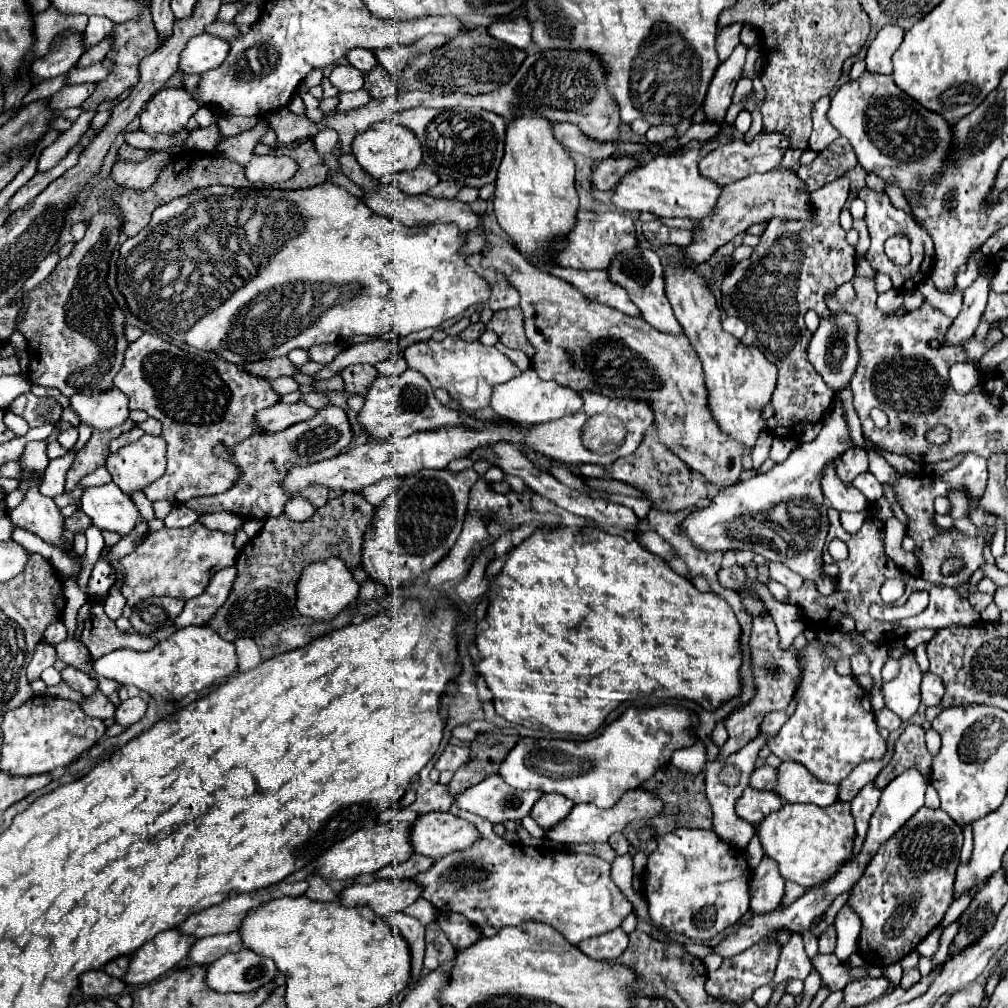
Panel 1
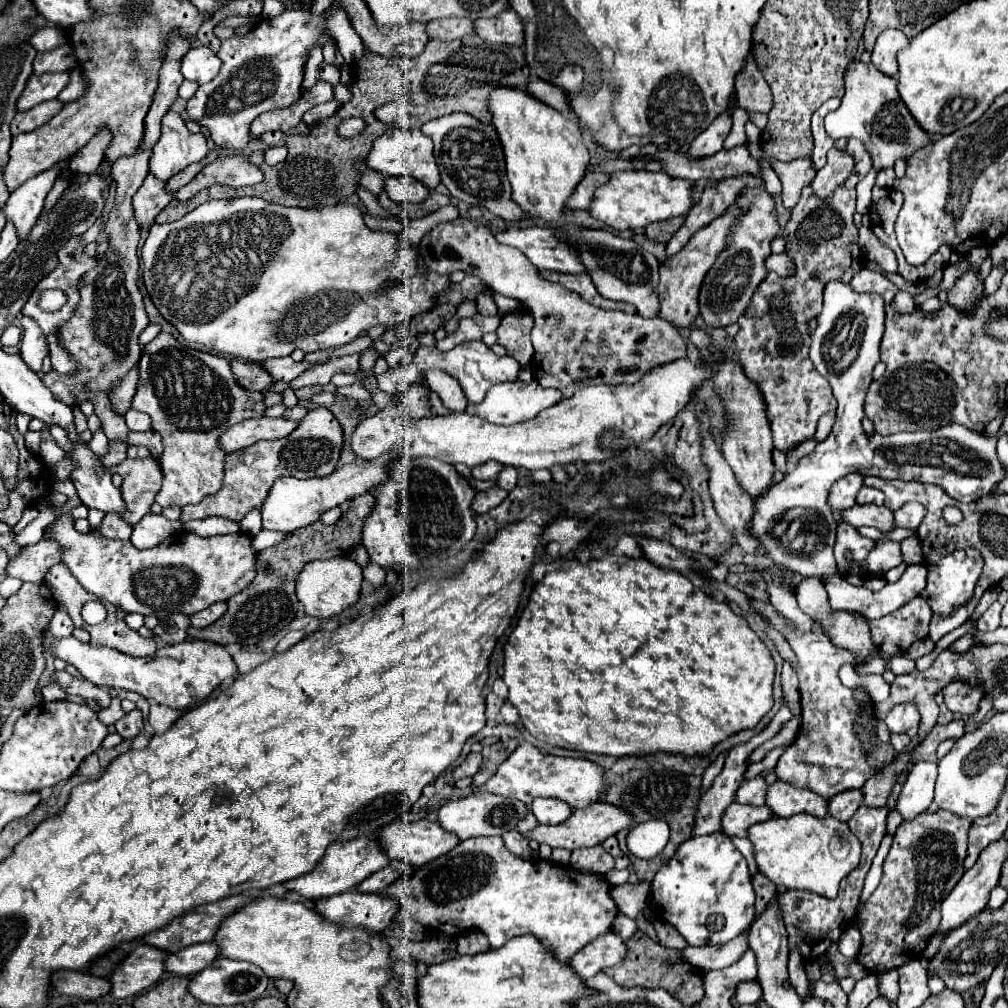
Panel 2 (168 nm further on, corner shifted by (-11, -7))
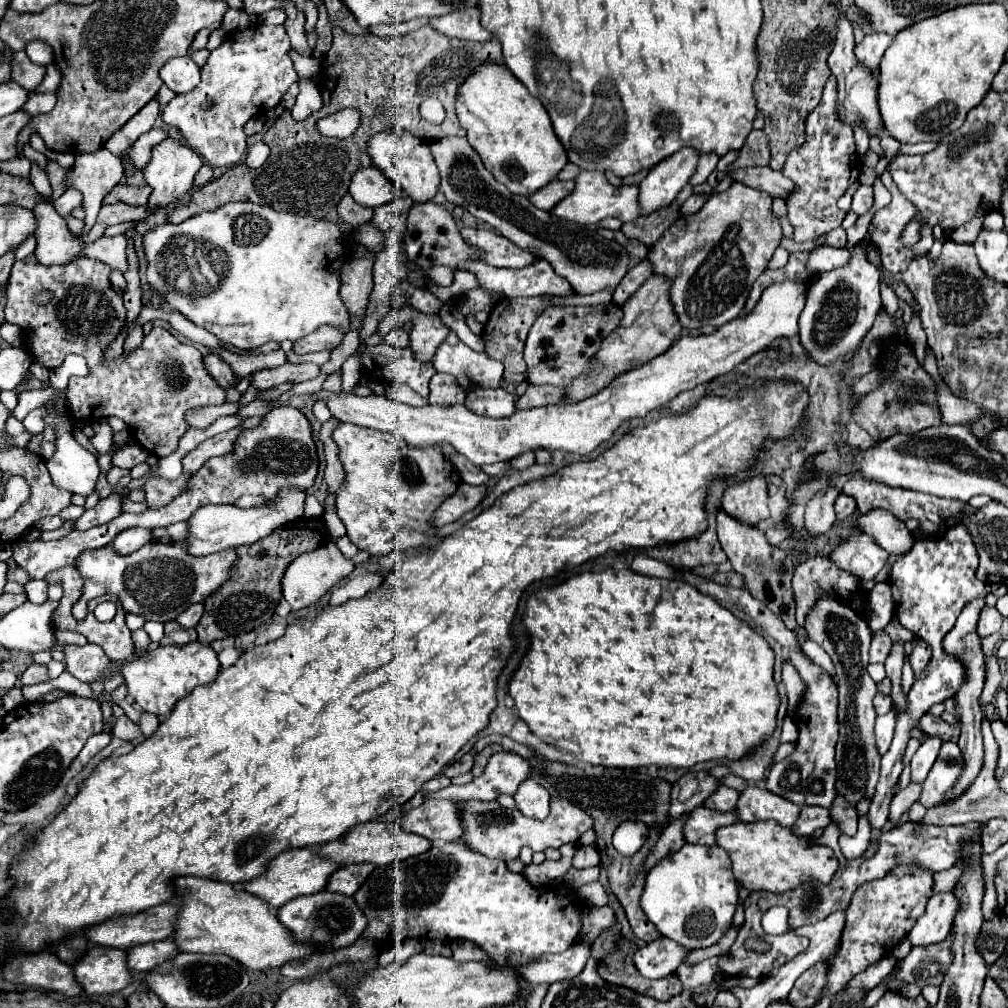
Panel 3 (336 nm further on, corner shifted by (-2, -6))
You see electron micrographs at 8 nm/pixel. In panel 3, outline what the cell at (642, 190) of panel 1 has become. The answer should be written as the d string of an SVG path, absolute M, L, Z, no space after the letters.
M580 170L578 176L574 178L576 186L572 190L572 194L568 194L566 198L562 198L552 210L552 216L558 216L562 220L568 222L576 222L576 224L598 224L602 218L618 218L622 222L632 222L638 218L640 208L638 208L638 186L620 186L614 188L608 184L606 176L602 172L586 172Z

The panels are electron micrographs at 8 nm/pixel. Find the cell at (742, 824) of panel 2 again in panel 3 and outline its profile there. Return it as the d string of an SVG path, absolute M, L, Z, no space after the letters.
M694 808L684 822L682 836L688 844L714 846L714 832L726 824L738 822L734 812L710 812L710 808Z

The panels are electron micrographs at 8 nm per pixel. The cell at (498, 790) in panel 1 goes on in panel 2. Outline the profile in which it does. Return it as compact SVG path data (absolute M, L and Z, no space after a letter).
M477 791L467 795L465 799L455 799L445 803L435 819L439 823L443 823L443 829L457 833L461 839L467 837L475 837L475 835L503 835L505 831L511 831L517 827L517 823L521 819L525 819L529 813L529 805L519 801L519 799L511 799L511 797L499 797L493 793L485 793L485 791Z

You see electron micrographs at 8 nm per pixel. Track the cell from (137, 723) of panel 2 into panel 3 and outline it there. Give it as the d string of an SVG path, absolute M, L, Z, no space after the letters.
M120 716L114 720L114 726L112 726L112 734L116 738L122 738L122 740L128 740L128 742L134 742L140 738L140 728L128 720L126 716Z

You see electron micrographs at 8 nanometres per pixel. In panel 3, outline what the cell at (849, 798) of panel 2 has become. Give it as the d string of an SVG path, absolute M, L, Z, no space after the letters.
M802 806L798 820L790 826L796 836L812 836L816 830L826 828L830 824L830 810L828 808L810 808Z

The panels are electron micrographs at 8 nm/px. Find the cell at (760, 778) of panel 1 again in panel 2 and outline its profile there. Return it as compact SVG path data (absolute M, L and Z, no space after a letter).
M759 775L755 779L743 781L743 785L737 789L737 803L749 803L749 805L765 805L767 797L767 781Z

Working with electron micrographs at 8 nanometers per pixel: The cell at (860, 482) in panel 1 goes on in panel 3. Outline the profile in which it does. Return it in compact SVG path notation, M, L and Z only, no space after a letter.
M840 494L840 496L836 498L834 510L836 510L836 518L838 518L838 520L844 520L844 518L848 518L848 516L856 510L856 504L854 504L854 500L850 500L850 496Z

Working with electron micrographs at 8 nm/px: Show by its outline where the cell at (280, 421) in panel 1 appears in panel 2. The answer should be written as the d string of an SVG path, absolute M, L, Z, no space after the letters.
M259 417L259 419L247 419L239 425L233 425L227 429L221 437L221 445L227 453L233 453L237 449L245 449L257 441L263 439L283 439L289 433L293 433L299 427L299 421L283 419L283 417Z

